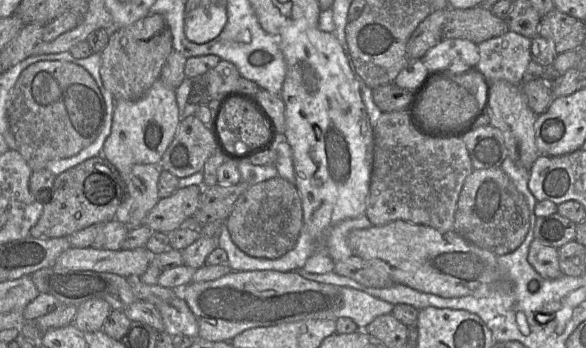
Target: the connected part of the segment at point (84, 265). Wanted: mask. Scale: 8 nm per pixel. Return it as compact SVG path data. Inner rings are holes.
M70 247L54 264L55 269L109 272L123 277L140 277L150 264L152 254L143 248L100 250L95 247Z

